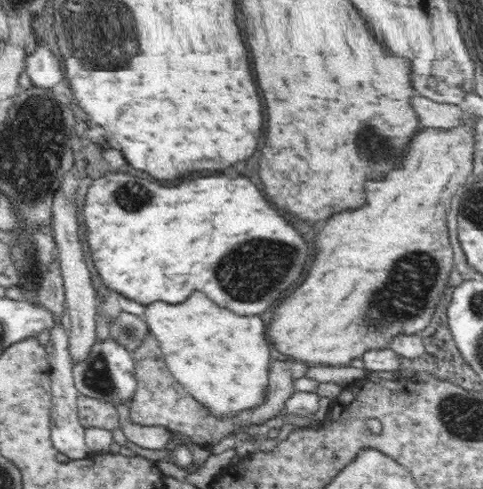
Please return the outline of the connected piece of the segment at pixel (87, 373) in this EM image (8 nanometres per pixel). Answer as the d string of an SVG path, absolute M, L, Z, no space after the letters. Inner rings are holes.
M111 338L108 340L96 341L90 356L86 362L80 362L73 367L73 377L75 388L80 396L92 399L104 400L118 408L122 404L132 402L134 392L137 390L137 380L135 375L135 362L132 354Z

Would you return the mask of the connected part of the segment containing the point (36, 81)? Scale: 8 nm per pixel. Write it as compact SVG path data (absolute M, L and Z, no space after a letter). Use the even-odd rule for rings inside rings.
M39 45L33 54L26 59L27 65L25 66L31 83L36 88L52 90L52 86L58 86L65 79L58 58L55 58L49 49Z

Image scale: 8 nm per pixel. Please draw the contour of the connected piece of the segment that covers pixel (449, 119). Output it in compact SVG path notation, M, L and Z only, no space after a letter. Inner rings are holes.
M414 94L412 106L416 106L419 124L422 127L450 128L464 120L465 111L462 106L440 104L429 98Z

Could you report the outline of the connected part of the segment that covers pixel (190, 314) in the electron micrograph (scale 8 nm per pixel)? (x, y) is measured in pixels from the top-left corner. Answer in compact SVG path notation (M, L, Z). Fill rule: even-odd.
M194 292L184 302L176 304L153 302L146 306L145 320L151 334L159 342L169 372L185 392L207 407L214 417L233 417L238 411L256 407L266 400L272 345L265 340L266 324L262 318L236 315L231 310L218 306L206 294Z

